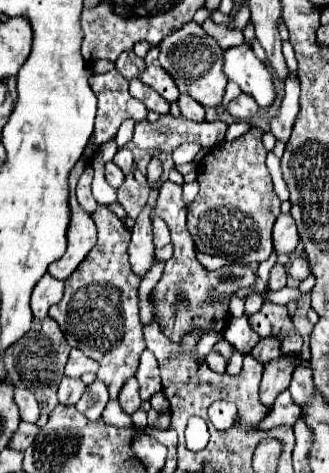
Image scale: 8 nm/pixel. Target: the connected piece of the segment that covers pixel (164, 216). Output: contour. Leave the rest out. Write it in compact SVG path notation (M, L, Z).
M163 182L159 188L159 198L155 204L155 216L167 222L171 230L171 244L173 244L173 258L165 262L163 276L157 282L157 286L151 290L153 296L153 308L155 316L159 320L159 326L163 334L171 342L179 342L185 334L191 334L193 330L199 330L201 334L205 332L223 332L227 326L227 316L229 316L229 302L237 290L217 290L221 286L219 278L229 276L229 274L239 274L239 284L243 288L253 288L255 286L255 272L249 266L225 266L221 272L209 272L201 266L201 262L195 258L195 244L191 234L187 232L185 226L185 214L187 214L187 204L183 202L181 196L181 186L173 182Z

